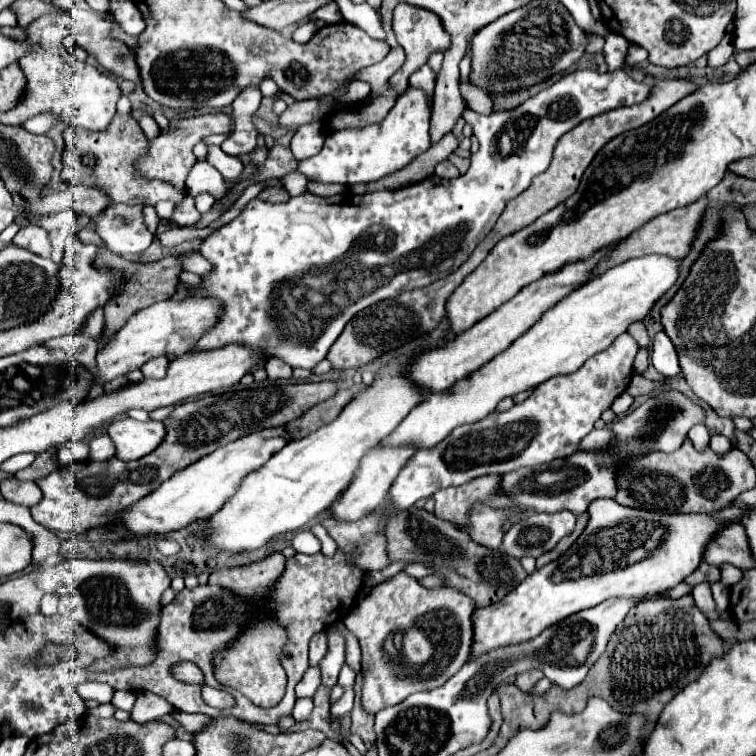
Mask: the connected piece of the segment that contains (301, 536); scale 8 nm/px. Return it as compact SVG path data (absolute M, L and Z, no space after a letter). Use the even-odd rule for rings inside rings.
M299 531L291 539L291 547L297 553L307 553L307 555L313 555L313 553L319 553L321 551L321 543L319 543L319 539L311 531Z

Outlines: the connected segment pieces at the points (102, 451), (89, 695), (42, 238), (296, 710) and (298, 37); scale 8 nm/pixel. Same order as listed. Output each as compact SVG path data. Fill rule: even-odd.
M99 435L99 437L93 437L89 441L89 459L95 459L95 461L103 461L107 457L113 457L113 445L111 445L111 439L107 435Z
M79 683L75 689L81 699L95 699L99 703L111 703L115 693L115 689L107 683Z
M23 225L19 229L19 233L15 235L13 243L17 247L23 247L31 253L39 253L41 257L49 257L51 255L51 235L47 231L43 231L41 227L33 227L33 225Z
M299 699L299 701L295 703L291 715L293 715L295 721L305 721L305 719L309 717L311 709L313 709L313 701L311 701L311 699Z
M307 21L295 29L292 38L297 43L307 43L313 35L315 35L315 29L311 29L311 21Z

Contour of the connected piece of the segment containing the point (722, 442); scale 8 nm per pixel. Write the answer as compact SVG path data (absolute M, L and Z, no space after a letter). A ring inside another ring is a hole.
M711 433L711 441L709 441L709 447L715 451L715 453L727 453L733 445L731 441L725 437L725 435L719 435L719 433Z

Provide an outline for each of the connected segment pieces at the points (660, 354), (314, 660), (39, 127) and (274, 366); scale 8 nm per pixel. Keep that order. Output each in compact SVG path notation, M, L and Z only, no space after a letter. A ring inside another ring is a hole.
M657 333L651 347L651 363L663 377L675 377L681 375L681 367L677 361L677 351L671 343L671 339L665 333Z
M317 633L309 643L309 665L317 667L325 653L327 653L327 635Z
M31 117L23 123L23 129L27 129L29 133L45 133L55 125L55 121L51 121L51 117Z
M275 357L269 359L267 365L265 365L265 369L267 369L267 375L269 375L271 381L291 379L291 367L285 361L281 361L281 359L275 359Z

